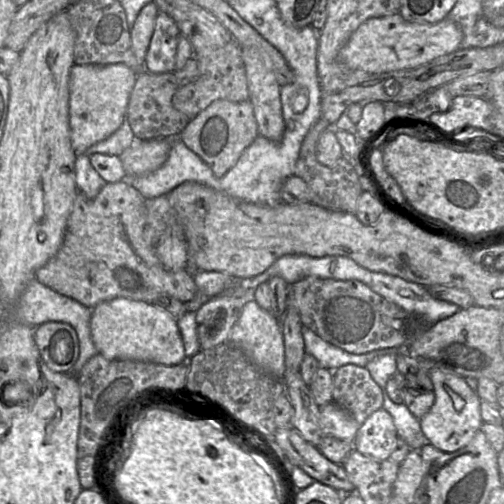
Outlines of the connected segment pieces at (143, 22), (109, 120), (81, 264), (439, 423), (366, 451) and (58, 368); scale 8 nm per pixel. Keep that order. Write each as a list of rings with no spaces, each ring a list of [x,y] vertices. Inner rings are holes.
[[[155,1],[148,3],[140,11],[130,30],[133,52],[141,64],[145,62],[159,11]]]
[[[125,64],[74,65],[69,79],[69,126],[71,146],[76,156],[110,137],[127,118],[130,95],[138,73]]]
[[[128,181],[106,183],[95,198],[77,192],[67,221],[64,239],[58,252],[35,273],[41,284],[57,293],[77,300],[93,309],[99,303],[124,297],[152,303],[160,294],[168,294],[182,303],[191,301],[198,289],[188,269],[170,271],[161,263],[156,247],[146,242],[144,229],[147,220],[146,198]]]
[[[431,369],[429,377],[433,384],[435,400],[430,410],[420,419],[420,426],[427,443],[437,449],[453,453],[465,447],[480,430],[483,423],[481,418],[481,400],[466,383],[465,379],[452,372]]]
[[[382,407],[360,425],[353,446],[363,455],[386,460],[395,449],[397,439],[393,418]]]
[[[45,322],[34,329],[39,353],[54,372],[67,373],[79,357],[79,339],[72,326],[63,322]]]

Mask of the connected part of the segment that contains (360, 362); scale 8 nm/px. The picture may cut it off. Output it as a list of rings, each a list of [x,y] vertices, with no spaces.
[[[302,326],[305,353],[312,355],[319,364],[319,368],[334,371],[346,364],[365,367],[370,361],[385,354],[396,354],[404,348],[384,348],[373,350],[365,354],[351,354],[333,346],[306,326]]]

